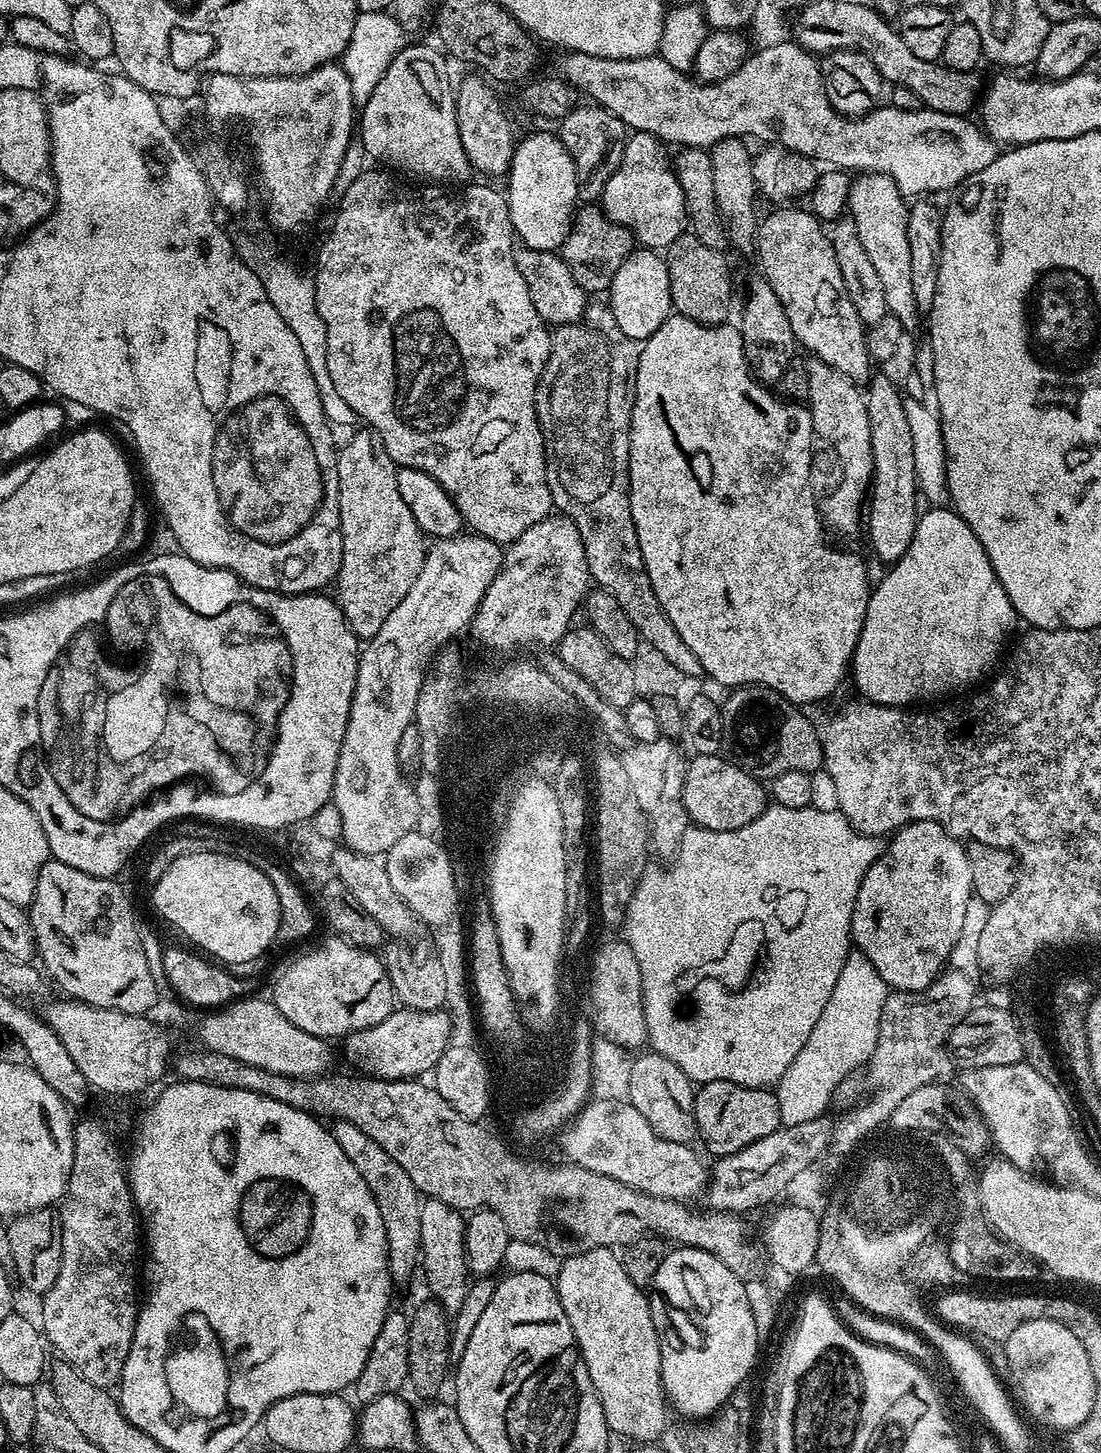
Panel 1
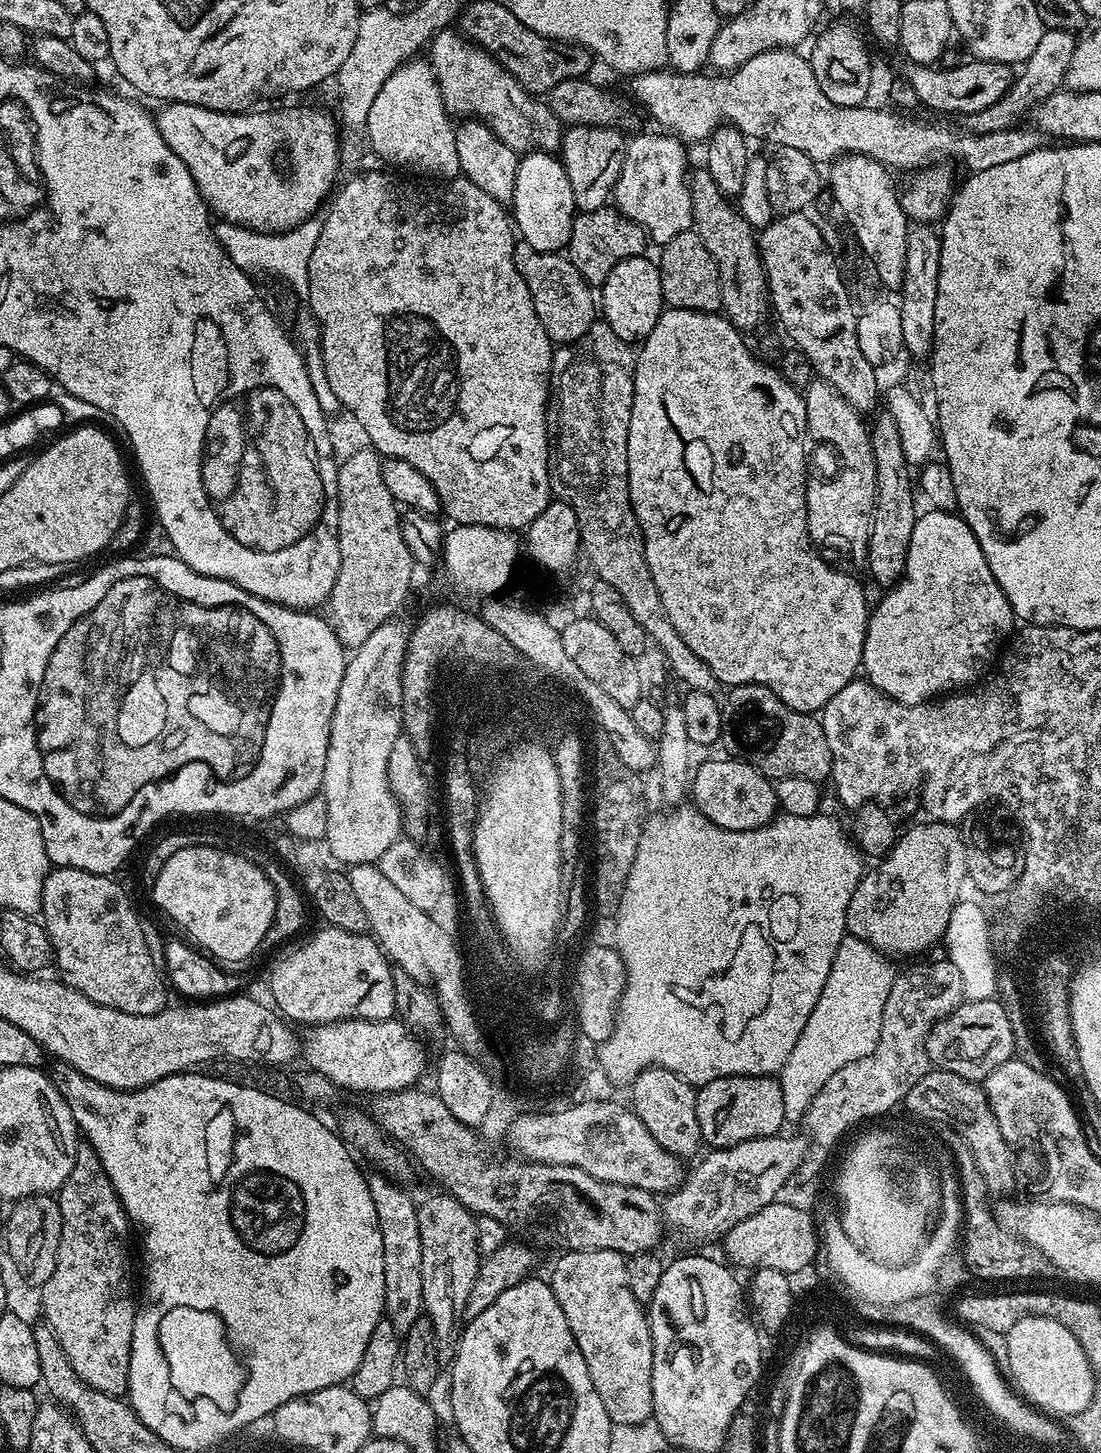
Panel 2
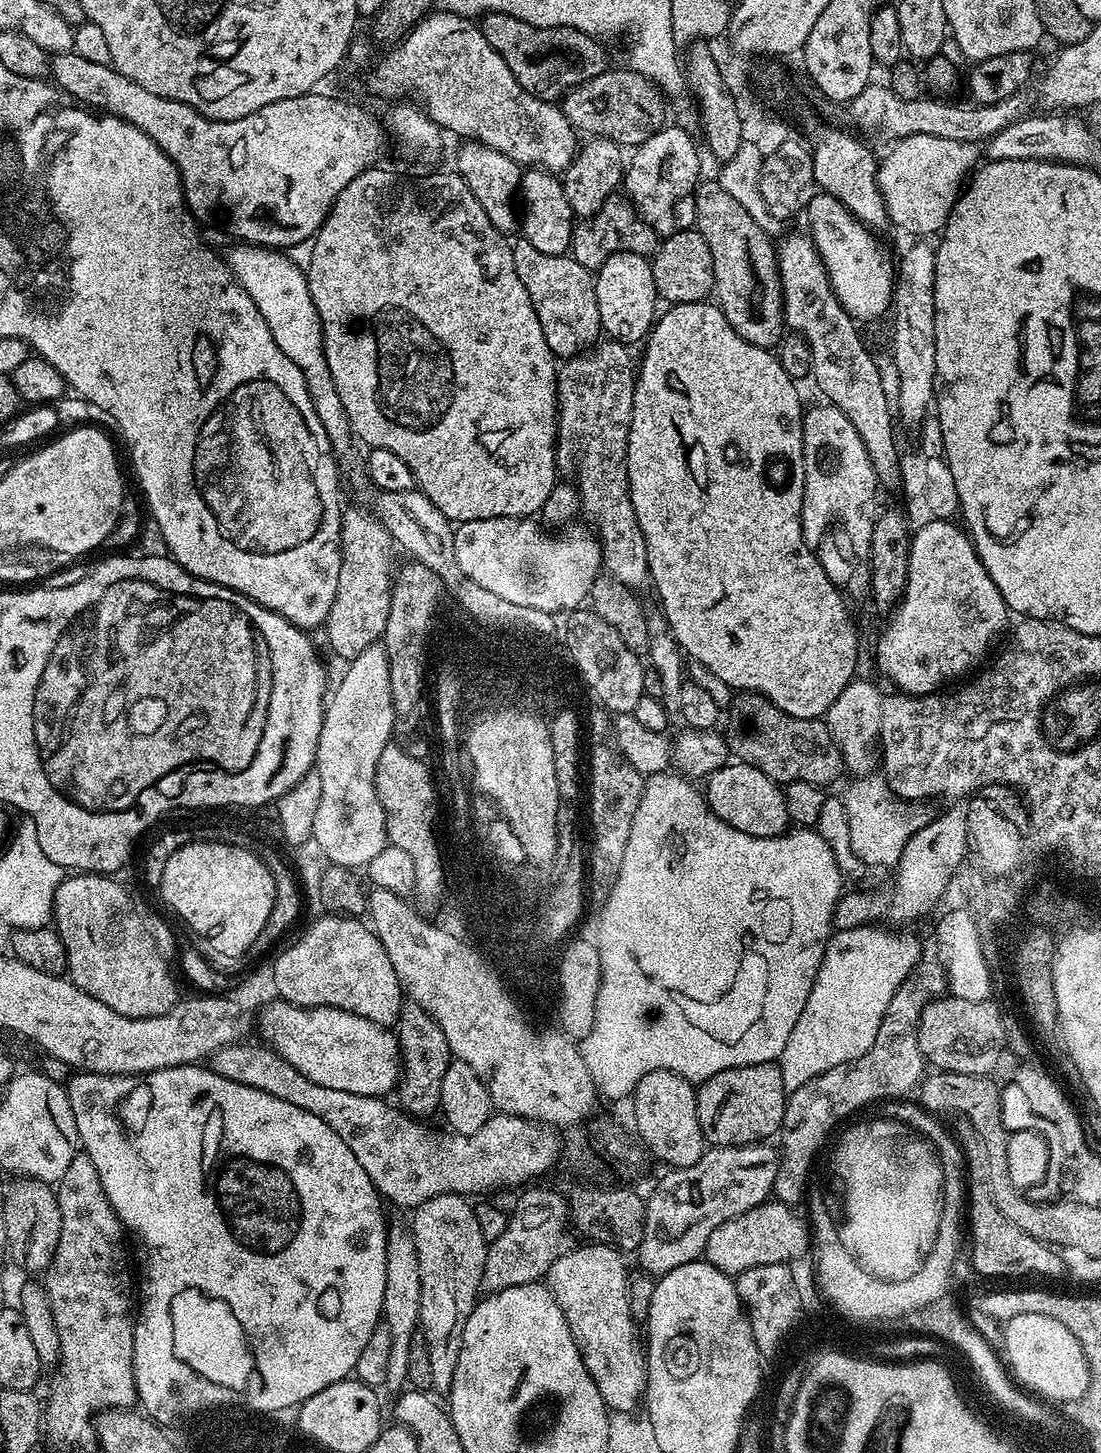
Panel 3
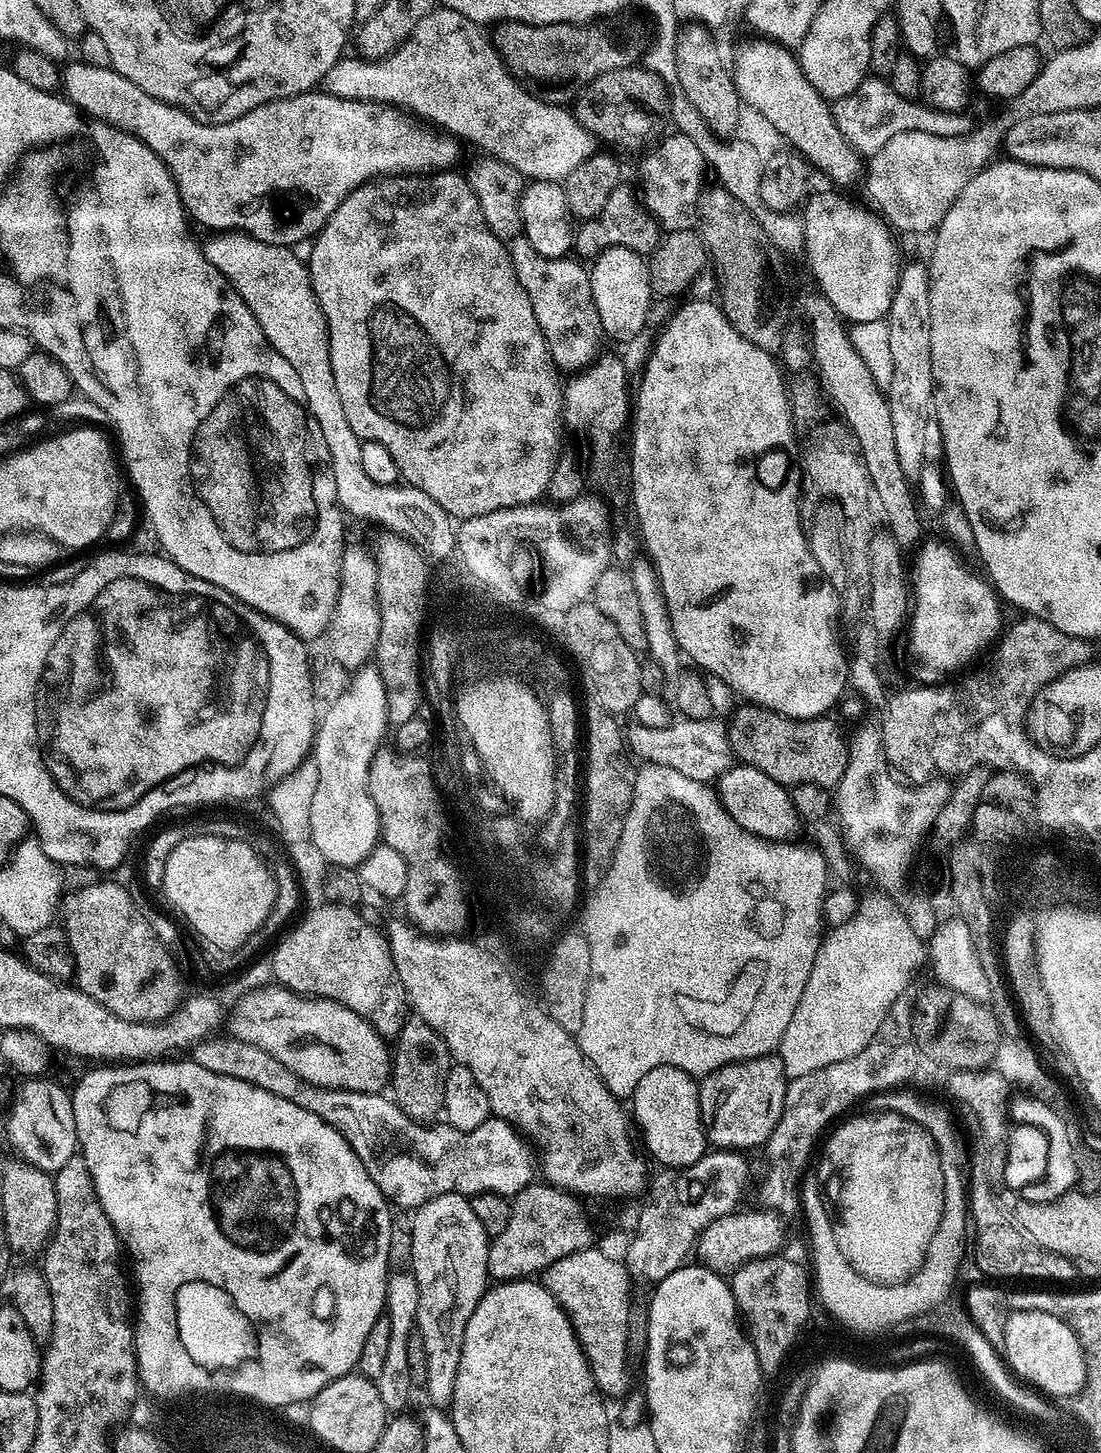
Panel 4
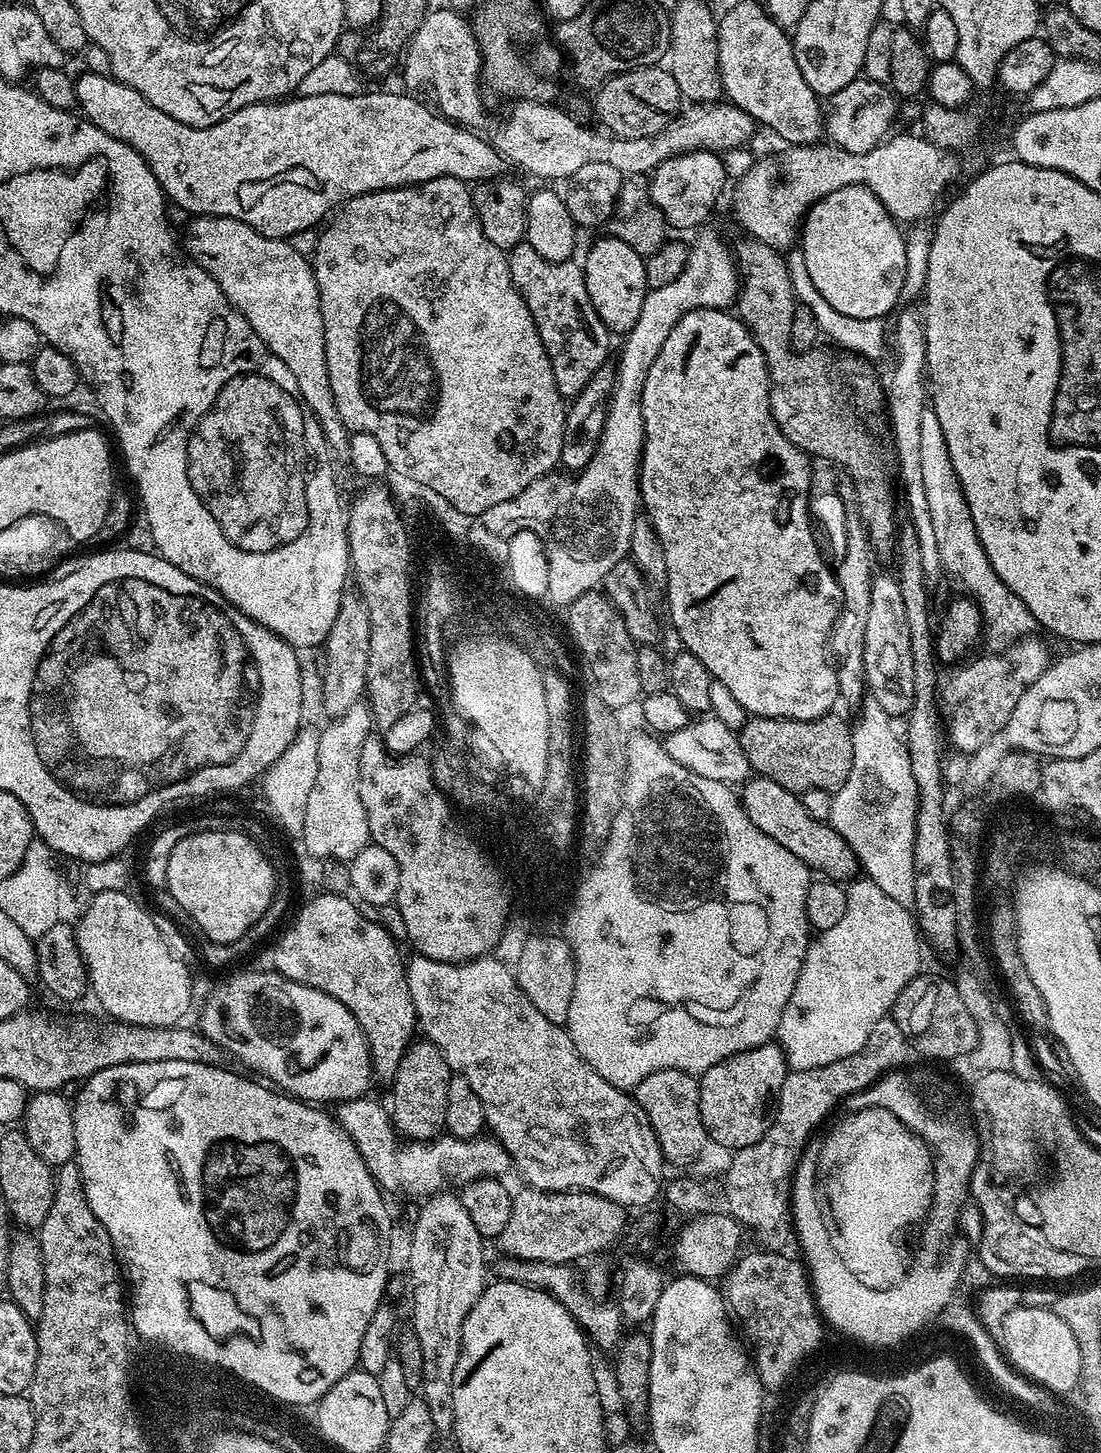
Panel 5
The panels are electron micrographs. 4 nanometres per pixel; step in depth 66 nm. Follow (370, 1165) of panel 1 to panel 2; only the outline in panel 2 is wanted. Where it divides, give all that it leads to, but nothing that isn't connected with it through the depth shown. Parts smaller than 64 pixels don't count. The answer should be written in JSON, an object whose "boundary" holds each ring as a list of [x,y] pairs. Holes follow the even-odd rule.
{"boundary":[[[374,1172],[368,1176],[370,1198],[378,1215],[378,1226],[382,1233],[384,1287],[384,1310],[386,1318],[401,1334],[410,1330],[414,1322],[421,1319],[424,1311],[422,1298],[422,1244],[418,1226],[417,1203],[399,1183]]]}

